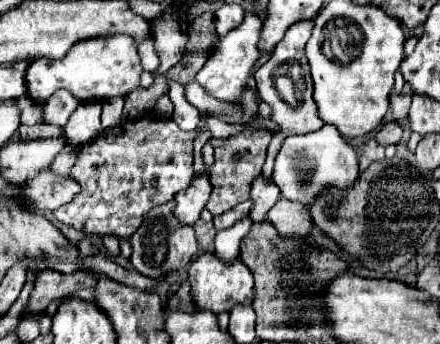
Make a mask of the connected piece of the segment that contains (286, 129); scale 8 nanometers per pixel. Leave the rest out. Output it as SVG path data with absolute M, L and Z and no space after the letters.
M301 20L297 24L291 24L283 40L275 46L271 60L255 72L257 92L271 106L271 120L279 126L279 132L273 136L277 144L281 144L281 140L285 140L285 136L291 136L293 132L315 132L317 128L325 126L325 122L321 122L317 116L313 82L305 58L305 44L311 38L311 28L313 20Z

